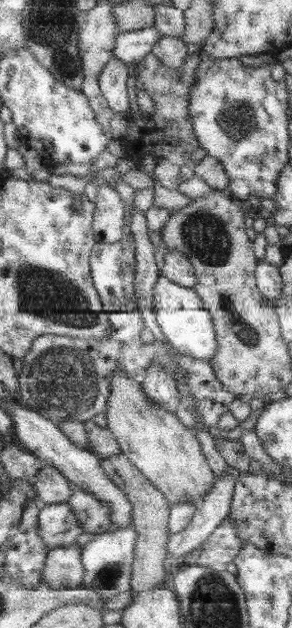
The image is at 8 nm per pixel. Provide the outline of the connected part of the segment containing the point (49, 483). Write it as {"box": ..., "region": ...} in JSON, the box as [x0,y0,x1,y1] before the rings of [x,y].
{"box":[32,465,80,505],"region":[[[45,465],[32,479],[38,492],[38,502],[42,505],[67,503],[72,495],[80,489],[79,485],[70,481],[59,469]]]}

